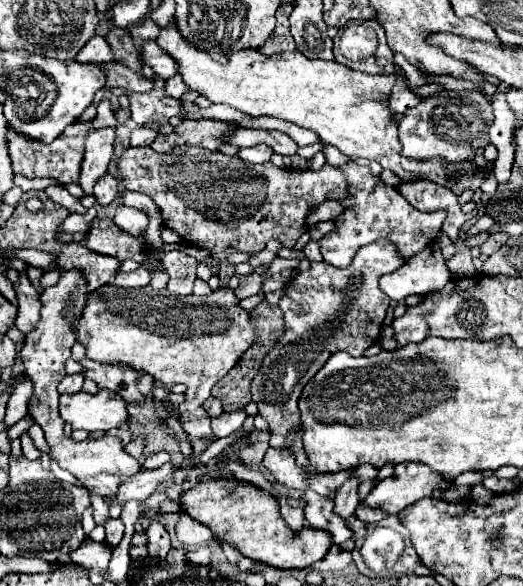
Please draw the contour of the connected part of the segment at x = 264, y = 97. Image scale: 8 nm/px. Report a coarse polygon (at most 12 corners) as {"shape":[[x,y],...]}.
{"shape":[[175,20],[157,44],[185,86],[313,130],[351,160],[457,196],[491,172],[401,158],[395,76],[299,50],[221,64]]}

